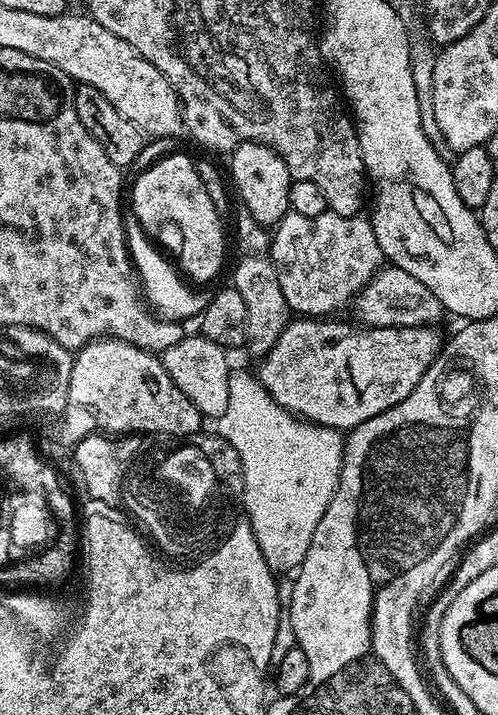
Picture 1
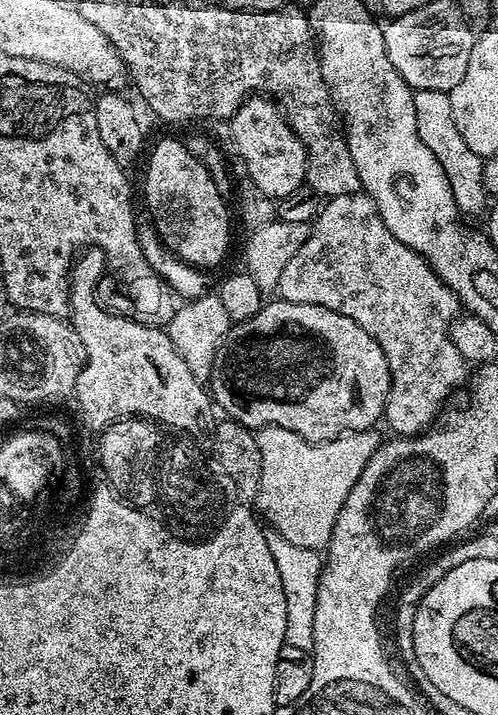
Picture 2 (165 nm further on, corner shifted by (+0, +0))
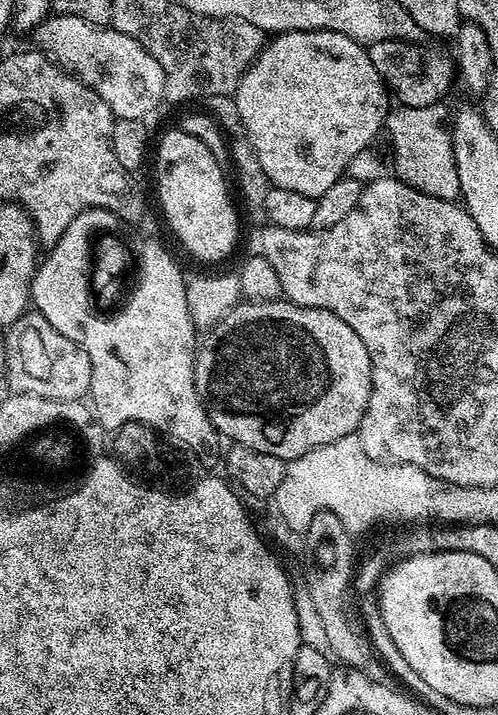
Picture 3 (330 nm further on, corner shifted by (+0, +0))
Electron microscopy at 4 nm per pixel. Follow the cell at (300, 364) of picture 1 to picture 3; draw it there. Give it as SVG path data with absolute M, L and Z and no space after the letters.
M287 298L271 300L265 304L254 304L251 302L241 302L227 312L224 317L217 322L215 328L203 337L202 343L196 352L196 369L194 370L194 382L200 395L200 402L208 412L208 417L213 426L216 427L217 433L224 436L233 445L241 444L255 452L270 454L276 456L279 460L291 462L302 454L314 450L318 446L326 446L343 436L353 435L359 429L362 422L362 414L368 408L368 399L370 398L370 386L372 385L372 367L370 366L370 354L366 346L362 346L362 338L342 322L334 314L330 314L321 308L307 308L301 304L293 304Z

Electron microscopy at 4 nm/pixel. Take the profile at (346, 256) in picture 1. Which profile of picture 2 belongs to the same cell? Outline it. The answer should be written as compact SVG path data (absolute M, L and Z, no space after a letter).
M363 190L338 194L321 207L306 242L302 242L294 258L286 262L286 270L282 270L278 296L290 302L326 306L358 322L358 326L382 346L392 375L383 419L388 420L389 426L396 431L393 433L415 436L425 431L447 402L448 395L469 379L469 361L465 360L450 335L450 325L462 308L460 298L446 287L423 254L390 232L380 217L378 206Z

